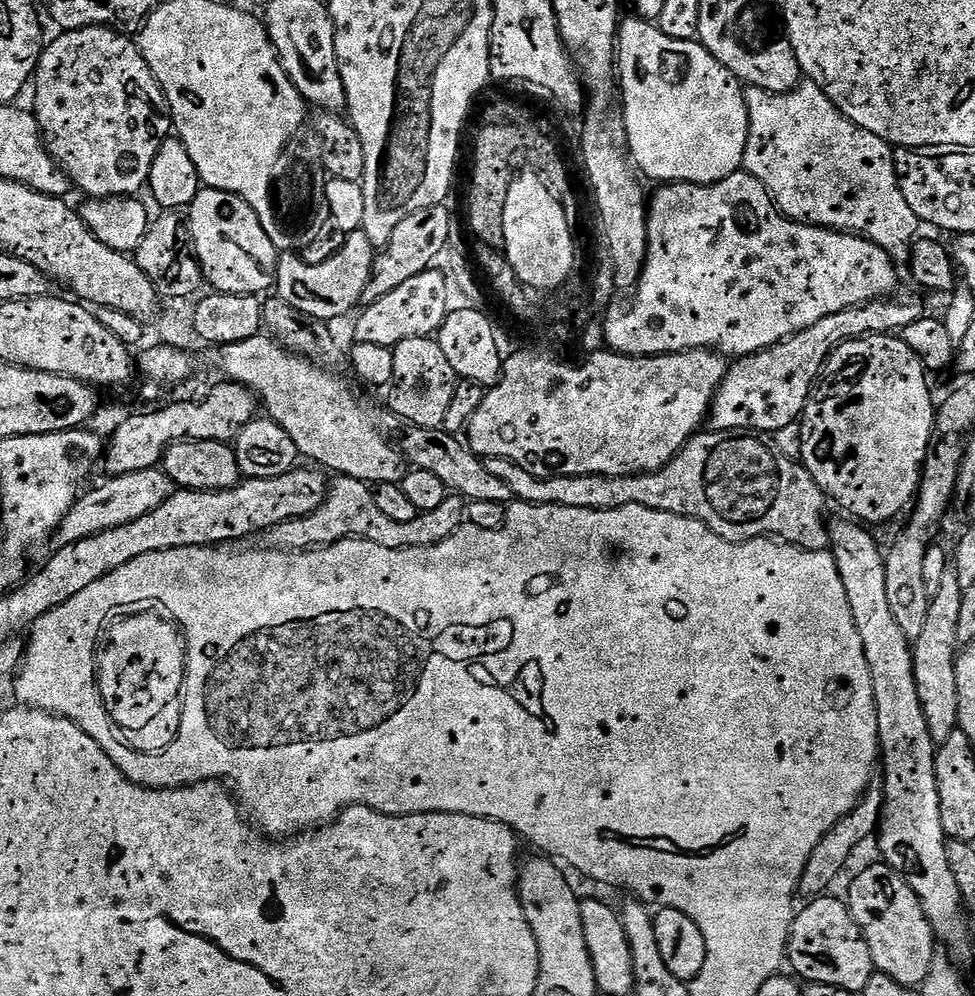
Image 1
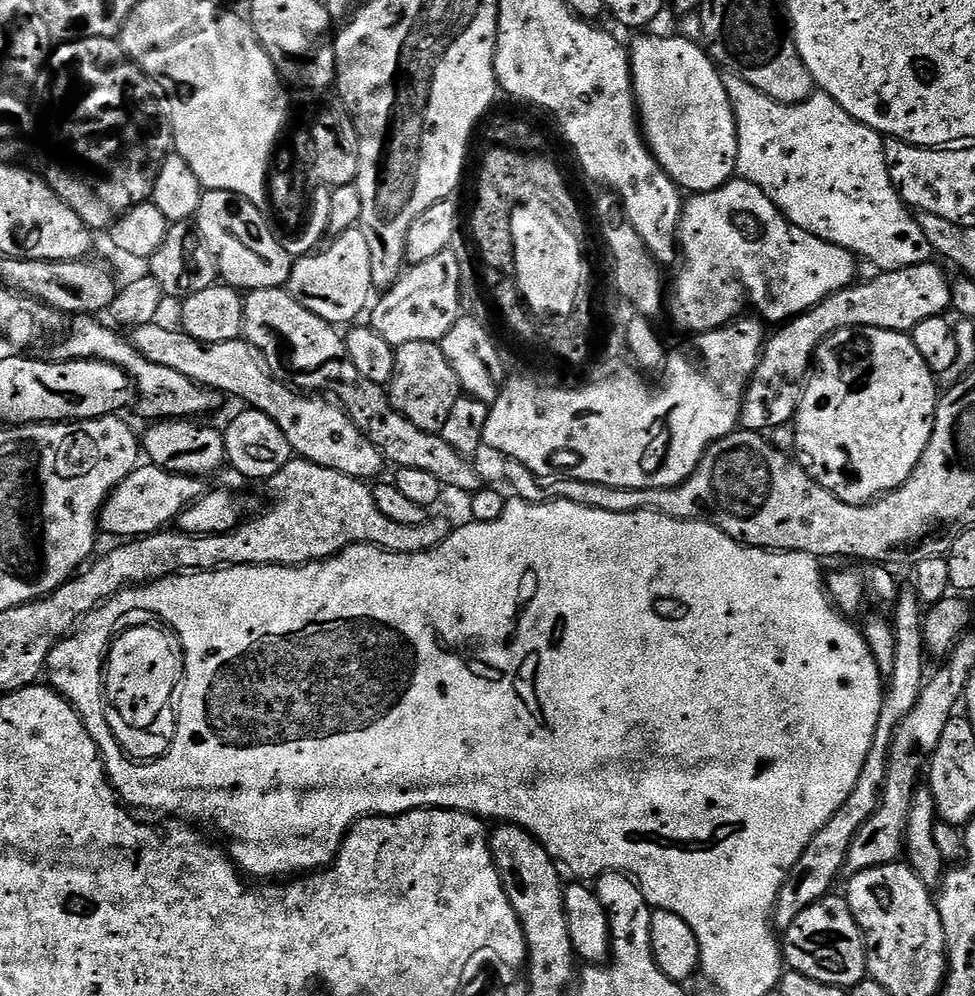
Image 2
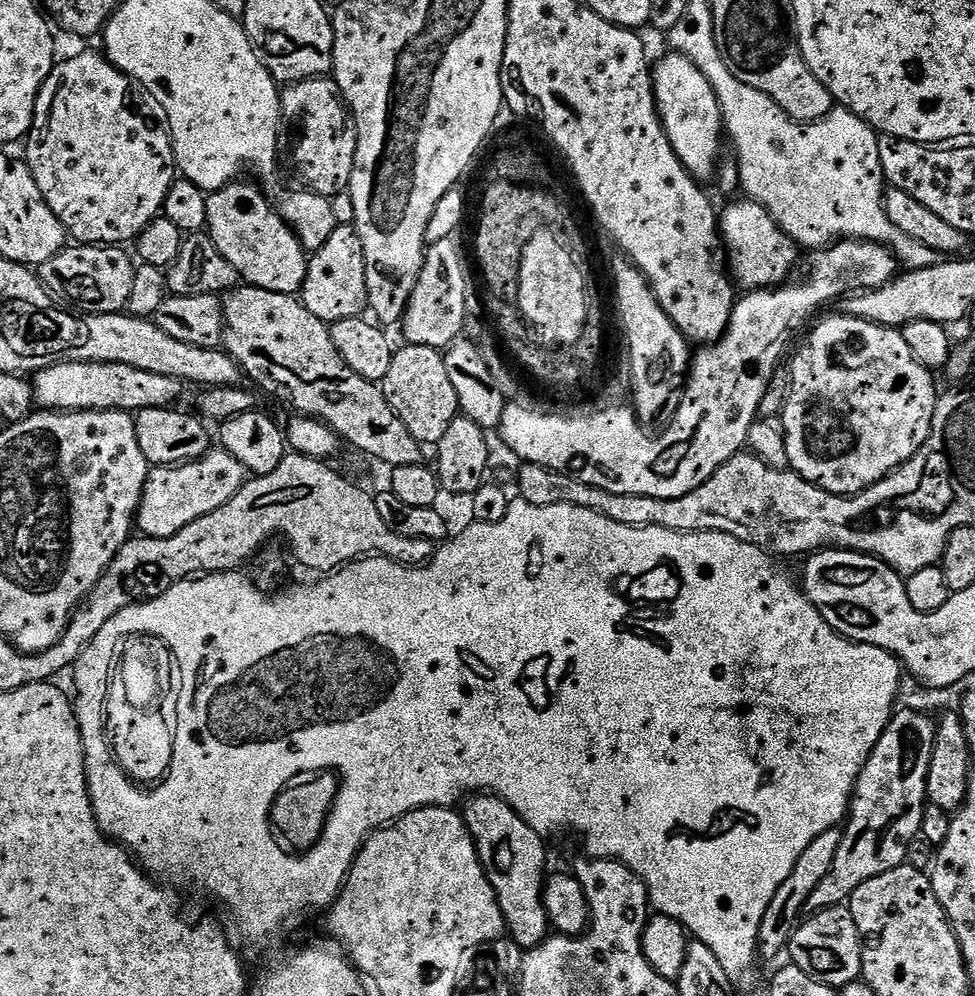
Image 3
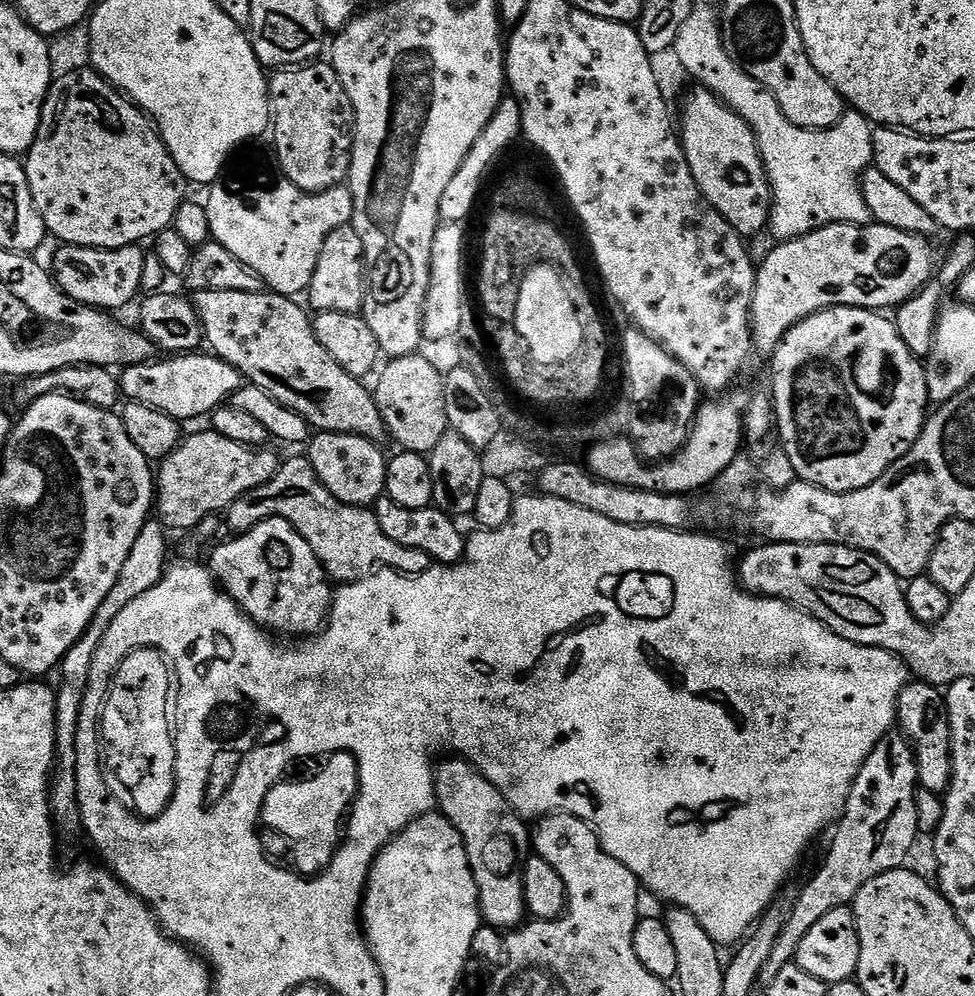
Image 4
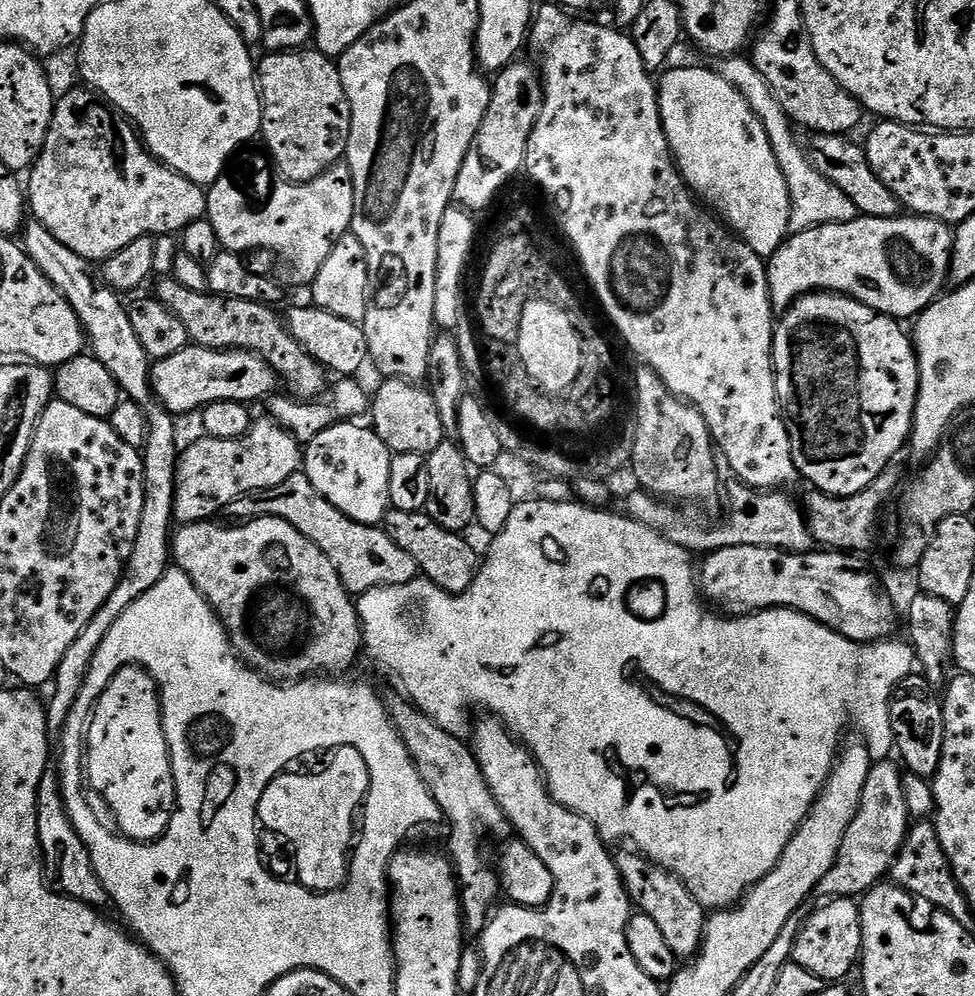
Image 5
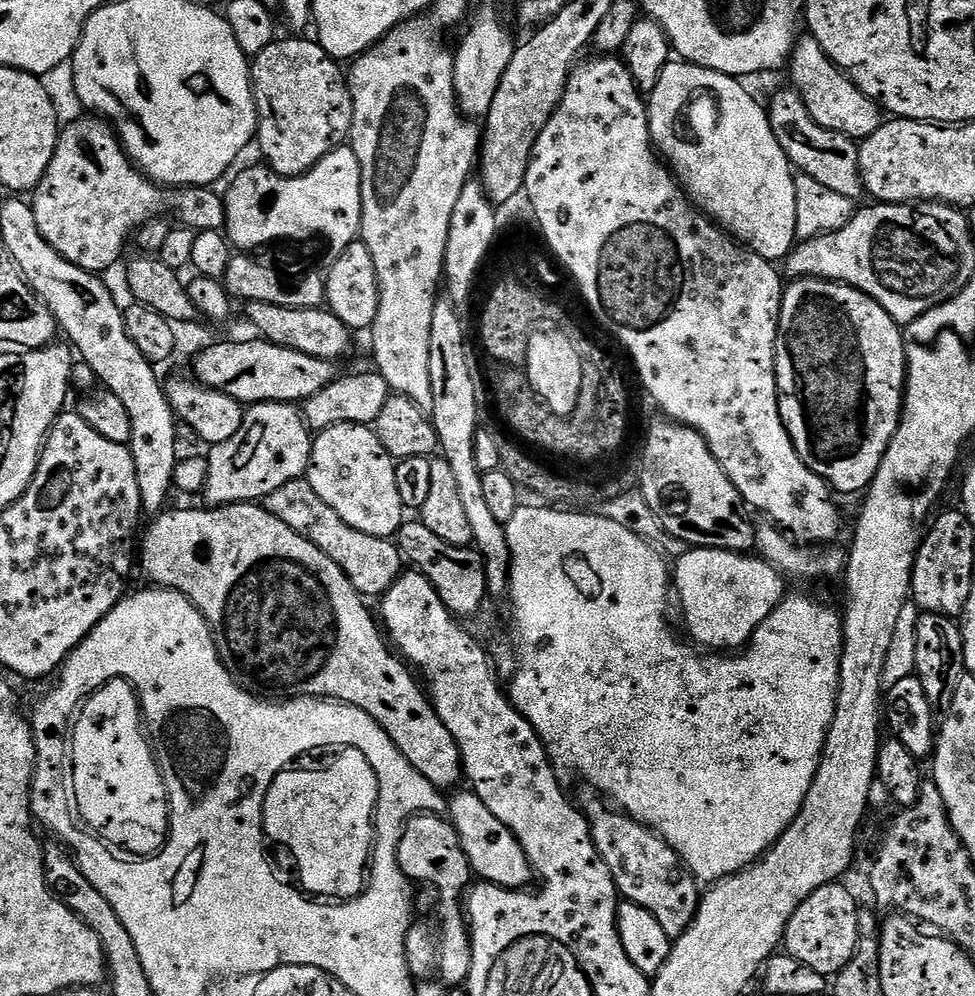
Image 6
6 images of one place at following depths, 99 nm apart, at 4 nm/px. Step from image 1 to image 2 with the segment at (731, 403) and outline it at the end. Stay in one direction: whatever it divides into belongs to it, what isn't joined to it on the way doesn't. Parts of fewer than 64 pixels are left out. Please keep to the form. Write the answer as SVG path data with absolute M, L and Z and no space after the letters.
M936 262L906 266L902 270L880 272L873 280L868 280L865 284L853 282L850 287L843 288L822 302L818 302L818 306L806 310L800 316L795 316L791 322L777 327L776 333L773 336L771 333L767 337L758 366L750 378L748 389L744 392L739 427L746 432L768 434L771 428L780 428L783 424L791 425L793 423L796 408L800 404L800 396L804 392L804 385L816 359L816 351L826 338L847 328L881 328L908 334L927 319L943 317L952 307L952 284L950 279L948 280L947 274L939 266L941 267Z

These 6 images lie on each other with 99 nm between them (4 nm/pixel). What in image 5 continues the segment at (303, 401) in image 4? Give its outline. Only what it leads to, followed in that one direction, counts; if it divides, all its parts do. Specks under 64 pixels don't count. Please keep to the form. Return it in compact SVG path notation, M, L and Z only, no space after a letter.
M171 278L157 279L155 284L155 299L166 306L166 310L170 310L182 326L186 326L186 334L195 347L213 348L219 352L257 352L296 399L314 400L324 395L326 369L292 337L285 317L281 313L279 316L275 307L189 290L187 286L182 286L182 282Z

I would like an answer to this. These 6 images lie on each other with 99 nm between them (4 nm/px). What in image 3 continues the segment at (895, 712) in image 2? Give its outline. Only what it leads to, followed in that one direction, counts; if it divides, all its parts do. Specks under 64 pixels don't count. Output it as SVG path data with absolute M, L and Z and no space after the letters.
M840 830L818 834L818 838L814 838L806 850L802 850L798 862L794 862L794 870L790 870L786 882L782 882L774 898L770 898L770 906L766 906L766 914L762 914L762 926L758 930L758 956L761 961L772 960L787 949L792 930L801 919L800 911L803 913L807 909L810 894L818 890L818 882L822 882L822 878L826 878L834 866L834 854L838 854L843 837L844 833Z

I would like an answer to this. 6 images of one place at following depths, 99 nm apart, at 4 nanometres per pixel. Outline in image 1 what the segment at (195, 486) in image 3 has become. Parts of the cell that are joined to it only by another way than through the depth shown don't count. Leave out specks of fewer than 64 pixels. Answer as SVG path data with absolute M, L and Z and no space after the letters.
M159 467L134 470L121 476L109 475L107 479L97 488L89 487L76 497L71 510L65 514L64 520L54 533L55 539L58 538L60 544L72 544L76 540L100 534L102 530L124 526L134 518L142 518L142 514L150 514L150 510L162 506L162 502L166 502L166 498L170 498L174 491L172 479Z

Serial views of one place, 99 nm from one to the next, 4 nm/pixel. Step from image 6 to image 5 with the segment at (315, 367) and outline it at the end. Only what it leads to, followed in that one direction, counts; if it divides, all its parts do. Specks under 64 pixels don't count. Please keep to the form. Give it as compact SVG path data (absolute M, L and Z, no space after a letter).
M189 346L178 350L178 354L170 354L170 358L162 358L152 364L152 395L161 406L170 413L196 412L218 402L234 402L251 405L252 400L263 401L273 395L278 388L278 377L265 360L257 352L238 352L229 350L219 352L213 348Z

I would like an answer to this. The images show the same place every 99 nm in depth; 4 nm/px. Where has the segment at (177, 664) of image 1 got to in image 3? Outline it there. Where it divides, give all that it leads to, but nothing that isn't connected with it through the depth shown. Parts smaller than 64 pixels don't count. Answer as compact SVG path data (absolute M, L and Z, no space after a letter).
M136 638L128 646L118 660L122 666L124 700L116 705L113 703L107 709L106 732L110 737L115 763L120 765L125 777L141 785L152 786L164 779L172 761L174 732L169 721L167 724L160 713L160 691L168 680L170 653L168 647L155 638Z

